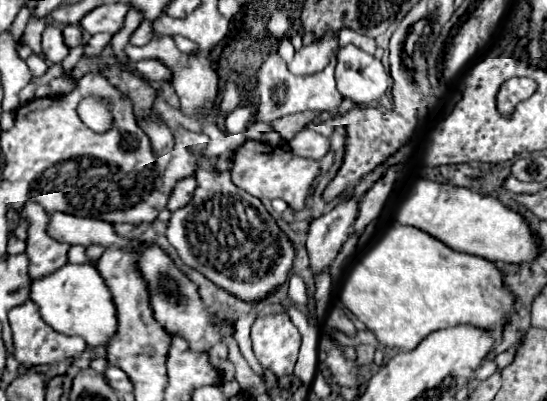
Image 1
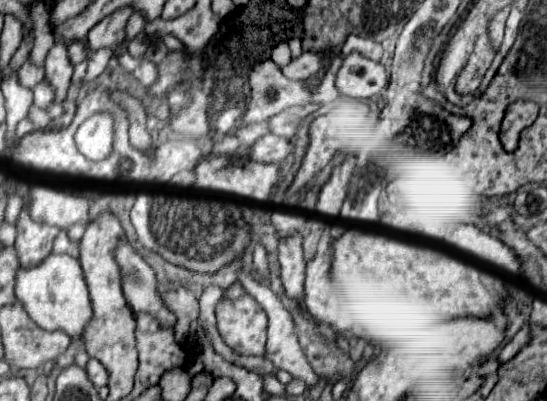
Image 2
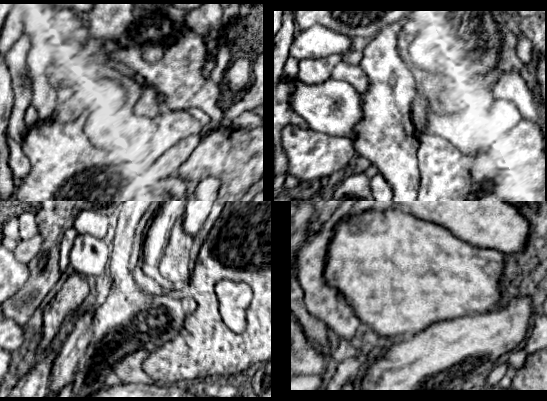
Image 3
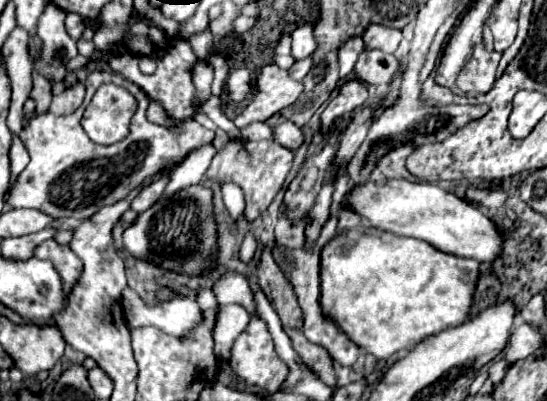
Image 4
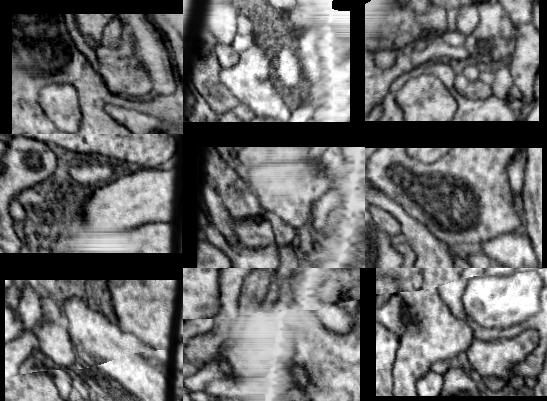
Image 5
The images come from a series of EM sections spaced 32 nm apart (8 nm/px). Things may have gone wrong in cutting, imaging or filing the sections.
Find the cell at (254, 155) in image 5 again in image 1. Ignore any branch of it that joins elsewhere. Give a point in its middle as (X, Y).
(308, 145)

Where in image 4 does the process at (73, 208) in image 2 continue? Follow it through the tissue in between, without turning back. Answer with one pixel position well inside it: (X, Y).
(16, 223)

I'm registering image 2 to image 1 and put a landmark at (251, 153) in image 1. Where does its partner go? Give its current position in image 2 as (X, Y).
(205, 168)

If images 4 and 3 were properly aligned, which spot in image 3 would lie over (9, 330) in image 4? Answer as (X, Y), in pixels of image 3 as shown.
(299, 138)

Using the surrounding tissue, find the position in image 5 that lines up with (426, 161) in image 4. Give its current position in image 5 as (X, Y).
(154, 146)

